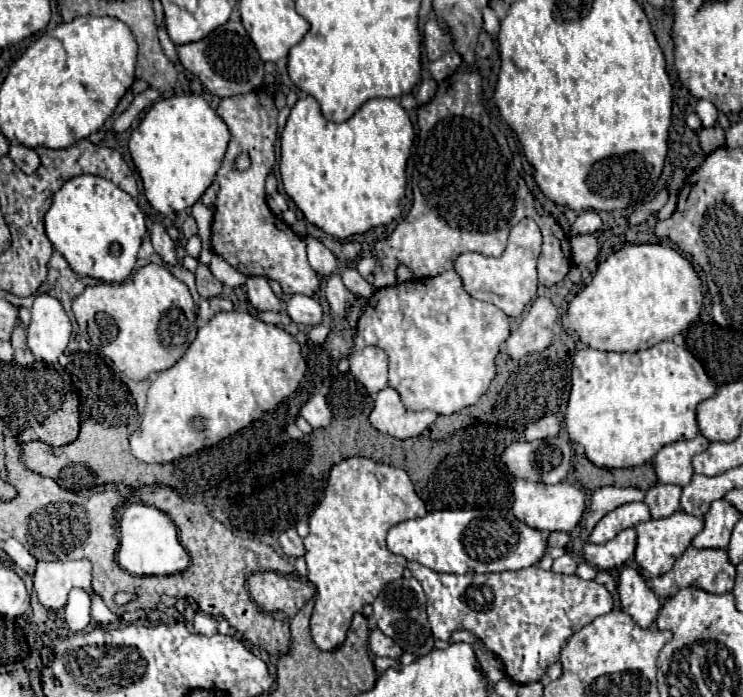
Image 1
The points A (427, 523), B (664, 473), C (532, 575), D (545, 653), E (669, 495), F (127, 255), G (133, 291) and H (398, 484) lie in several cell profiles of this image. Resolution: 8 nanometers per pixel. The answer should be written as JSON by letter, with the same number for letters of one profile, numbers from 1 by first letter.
{"A":1,"B":2,"C":3,"D":3,"E":4,"F":5,"G":6,"H":7}

